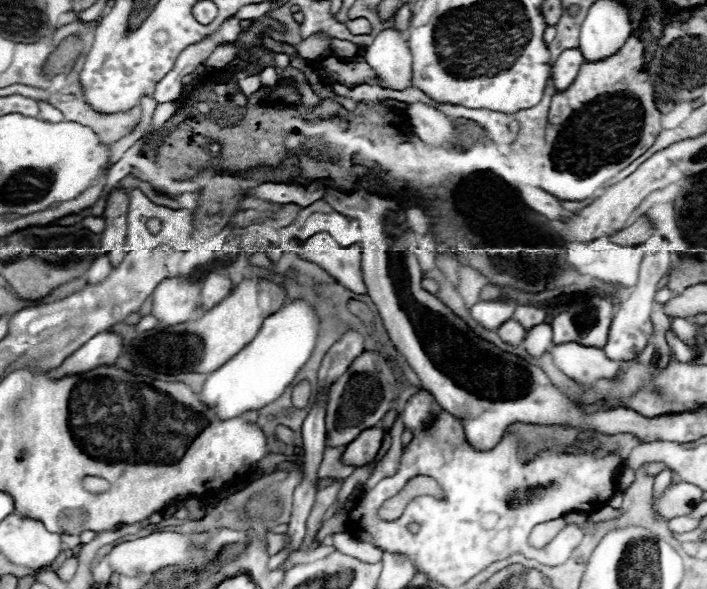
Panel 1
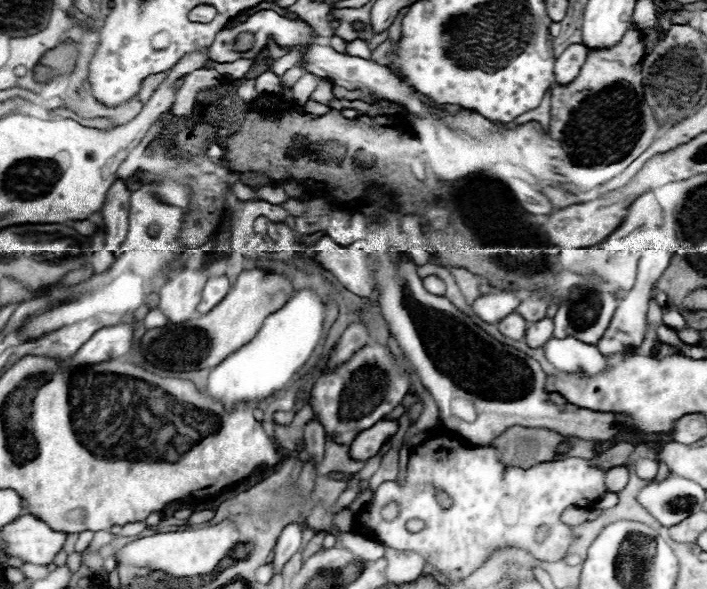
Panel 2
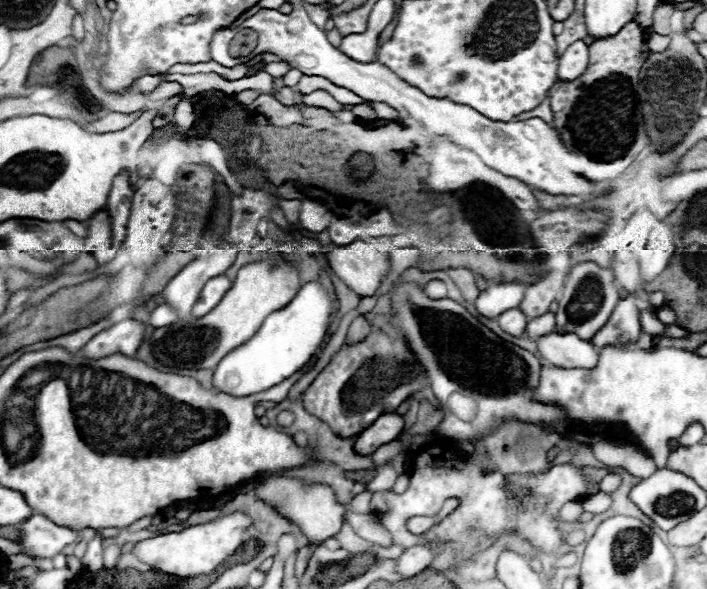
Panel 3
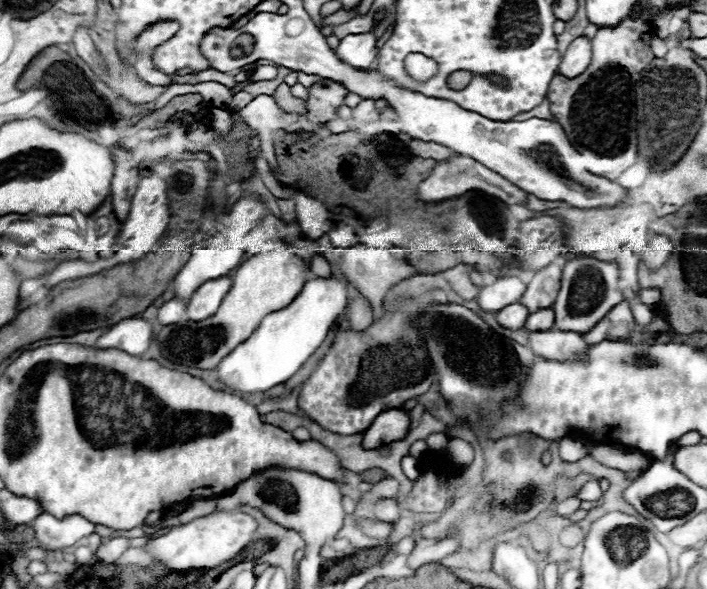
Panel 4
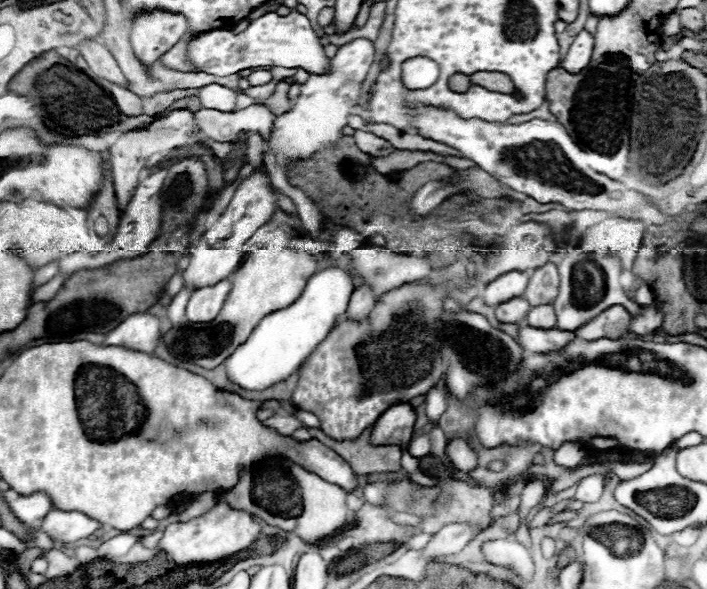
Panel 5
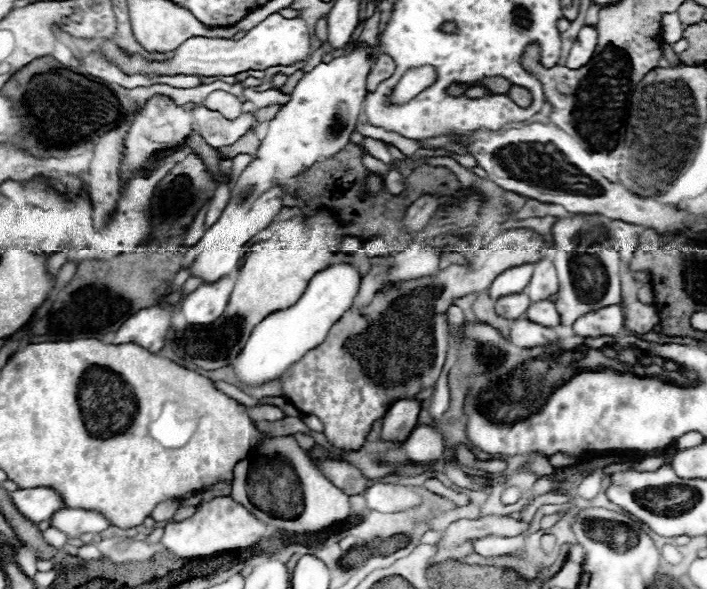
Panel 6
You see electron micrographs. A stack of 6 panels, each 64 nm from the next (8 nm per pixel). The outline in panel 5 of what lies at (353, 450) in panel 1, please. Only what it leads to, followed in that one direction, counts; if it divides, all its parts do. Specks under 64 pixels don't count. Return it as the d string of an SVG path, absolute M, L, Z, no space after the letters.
M402 402L398 406L392 406L386 410L372 426L370 444L382 446L382 444L400 444L406 446L412 438L414 430L414 408L408 402Z

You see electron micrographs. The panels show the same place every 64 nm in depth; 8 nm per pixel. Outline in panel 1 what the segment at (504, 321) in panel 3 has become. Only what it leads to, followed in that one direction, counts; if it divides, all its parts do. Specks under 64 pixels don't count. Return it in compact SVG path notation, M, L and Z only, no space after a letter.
M510 318L508 322L504 322L504 324L498 328L498 336L500 336L506 344L510 344L510 346L518 346L518 344L524 342L526 330L524 330L516 320Z

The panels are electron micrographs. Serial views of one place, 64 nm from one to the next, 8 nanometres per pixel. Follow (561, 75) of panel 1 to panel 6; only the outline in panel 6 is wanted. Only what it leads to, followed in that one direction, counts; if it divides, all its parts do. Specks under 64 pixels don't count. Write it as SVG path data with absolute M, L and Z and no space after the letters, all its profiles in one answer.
M582 26L580 34L574 40L574 46L566 58L566 68L570 70L578 70L582 66L586 66L586 62L590 62L594 50L596 50L596 42L598 42L598 34L596 28L592 26Z

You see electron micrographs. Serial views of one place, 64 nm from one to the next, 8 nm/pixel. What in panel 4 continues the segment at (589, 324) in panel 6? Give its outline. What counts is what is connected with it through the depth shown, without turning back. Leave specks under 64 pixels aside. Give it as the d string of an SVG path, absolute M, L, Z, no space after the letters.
M626 300L614 306L610 314L606 314L606 318L602 318L602 322L598 322L598 326L594 326L582 338L586 338L586 342L590 344L598 344L602 340L626 340L632 332L634 332L634 316Z

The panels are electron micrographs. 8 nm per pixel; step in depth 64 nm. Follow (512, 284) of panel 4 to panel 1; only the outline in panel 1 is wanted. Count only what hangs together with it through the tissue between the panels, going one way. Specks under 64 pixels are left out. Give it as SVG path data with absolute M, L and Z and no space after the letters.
M494 300L494 302L478 302L470 308L470 316L484 326L486 330L498 330L506 320L512 318L514 306L508 300Z

